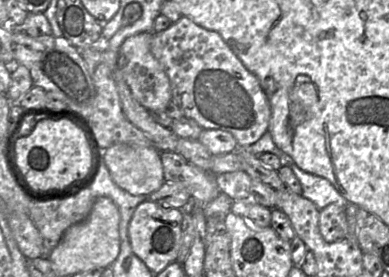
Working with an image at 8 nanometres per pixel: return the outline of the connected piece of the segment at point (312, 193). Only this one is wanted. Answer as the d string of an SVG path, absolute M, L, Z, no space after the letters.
M294 162L289 166L302 187L302 196L312 201L319 210L330 204L347 207L346 199L326 179L301 170Z

